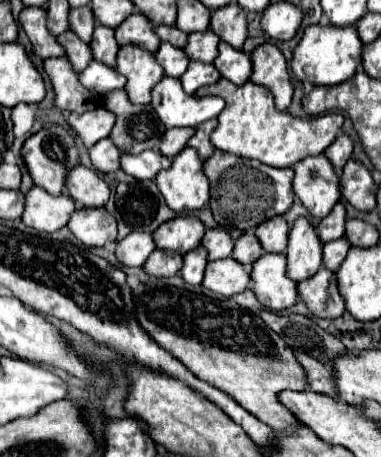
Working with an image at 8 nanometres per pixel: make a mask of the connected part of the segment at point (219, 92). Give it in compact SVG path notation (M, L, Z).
M221 78L219 82L211 86L199 88L195 94L197 96L213 94L213 96L221 96L227 102L225 110L217 118L219 126L211 134L211 142L215 148L243 156L243 158L259 160L273 168L287 168L287 166L297 164L305 156L315 156L315 154L325 152L325 148L329 148L335 142L343 126L341 114L323 114L311 120L303 120L287 112L279 112L275 108L273 94L265 86L253 84L251 80L237 86Z

